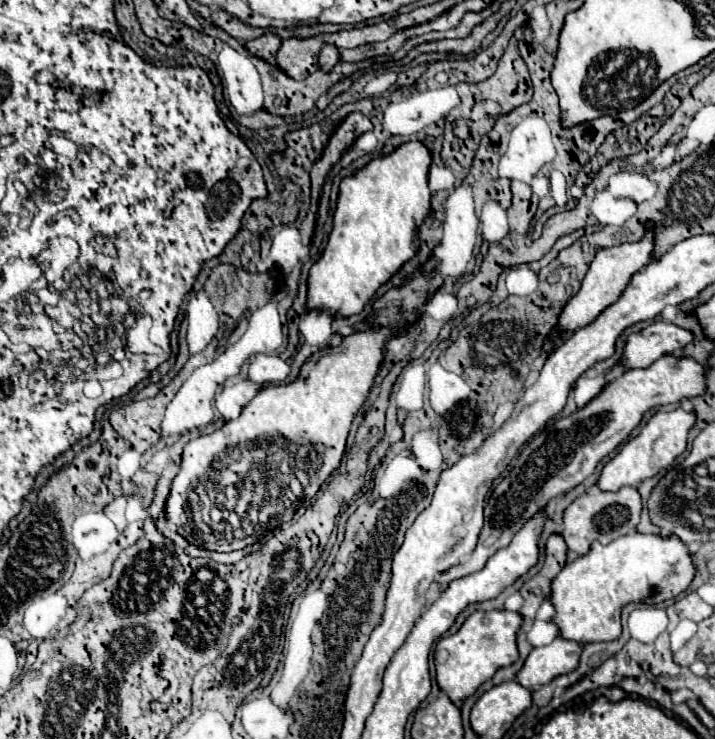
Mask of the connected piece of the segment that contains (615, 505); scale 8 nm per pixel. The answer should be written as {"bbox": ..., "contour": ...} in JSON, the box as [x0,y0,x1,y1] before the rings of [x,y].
{"bbox":[561,486,643,554],"contour":[[[625,486],[617,492],[603,492],[603,490],[587,492],[567,506],[567,510],[563,514],[565,530],[561,532],[561,536],[565,538],[569,550],[587,554],[595,540],[599,540],[601,544],[609,544],[611,540],[615,540],[619,536],[631,534],[639,524],[641,510],[643,510],[643,502],[641,502],[641,494],[635,486]]]}

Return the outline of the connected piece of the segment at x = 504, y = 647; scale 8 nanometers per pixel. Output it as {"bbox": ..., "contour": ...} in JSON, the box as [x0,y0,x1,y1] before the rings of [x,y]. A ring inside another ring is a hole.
{"bbox":[435,610,523,702],"contour":[[[475,610],[459,628],[459,632],[441,638],[435,646],[435,670],[439,688],[447,692],[453,702],[459,702],[471,696],[483,682],[493,678],[499,668],[517,662],[517,632],[521,630],[521,626],[523,616],[519,612]]]}

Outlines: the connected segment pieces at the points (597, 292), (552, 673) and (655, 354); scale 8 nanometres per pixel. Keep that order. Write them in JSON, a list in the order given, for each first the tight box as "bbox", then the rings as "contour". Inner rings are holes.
[{"bbox":[555,220,655,334],"contour":[[[647,220],[645,224],[645,234],[639,242],[629,242],[629,244],[621,244],[621,246],[613,246],[613,248],[599,248],[595,260],[591,262],[591,268],[581,284],[581,290],[577,292],[577,296],[573,296],[561,318],[559,318],[559,326],[555,330],[555,334],[563,332],[563,330],[577,330],[585,324],[589,324],[591,320],[595,320],[607,306],[611,306],[623,292],[623,288],[627,286],[627,280],[631,280],[631,272],[637,272],[639,268],[643,268],[643,264],[651,262],[651,252],[655,246],[655,222]]]},{"bbox":[517,636,583,688],"contour":[[[557,636],[551,644],[533,648],[523,670],[517,674],[519,684],[525,688],[537,688],[561,674],[569,674],[579,666],[583,644]]]},{"bbox":[621,320,693,368],"contour":[[[657,320],[645,330],[629,336],[621,362],[625,368],[647,368],[659,360],[659,356],[665,356],[667,352],[677,354],[689,342],[693,342],[689,330]]]}]

